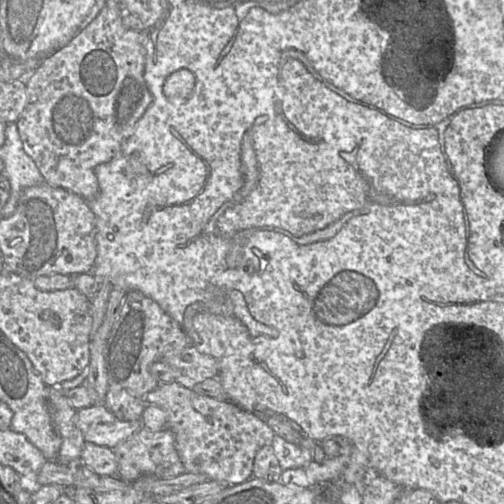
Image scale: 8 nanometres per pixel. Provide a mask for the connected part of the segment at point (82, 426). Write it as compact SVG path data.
M104 403L77 410L75 423L85 442L111 449L142 427L141 420L135 422L118 420Z

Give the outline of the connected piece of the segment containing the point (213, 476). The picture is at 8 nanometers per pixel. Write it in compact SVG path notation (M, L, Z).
M176 381L160 384L144 396L146 405L156 405L167 415L167 428L175 437L176 449L186 472L200 473L208 479L237 485L249 480L253 472L256 453L266 445L271 445L275 433L258 416L247 412L229 400L201 395Z

